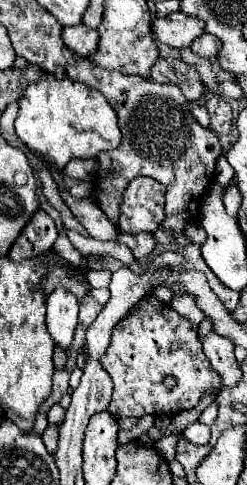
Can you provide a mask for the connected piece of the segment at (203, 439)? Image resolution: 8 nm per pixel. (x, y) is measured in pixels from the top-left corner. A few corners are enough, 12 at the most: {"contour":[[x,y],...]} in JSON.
{"contour":[[191,423],[183,437],[195,445],[209,443],[209,427]]}

